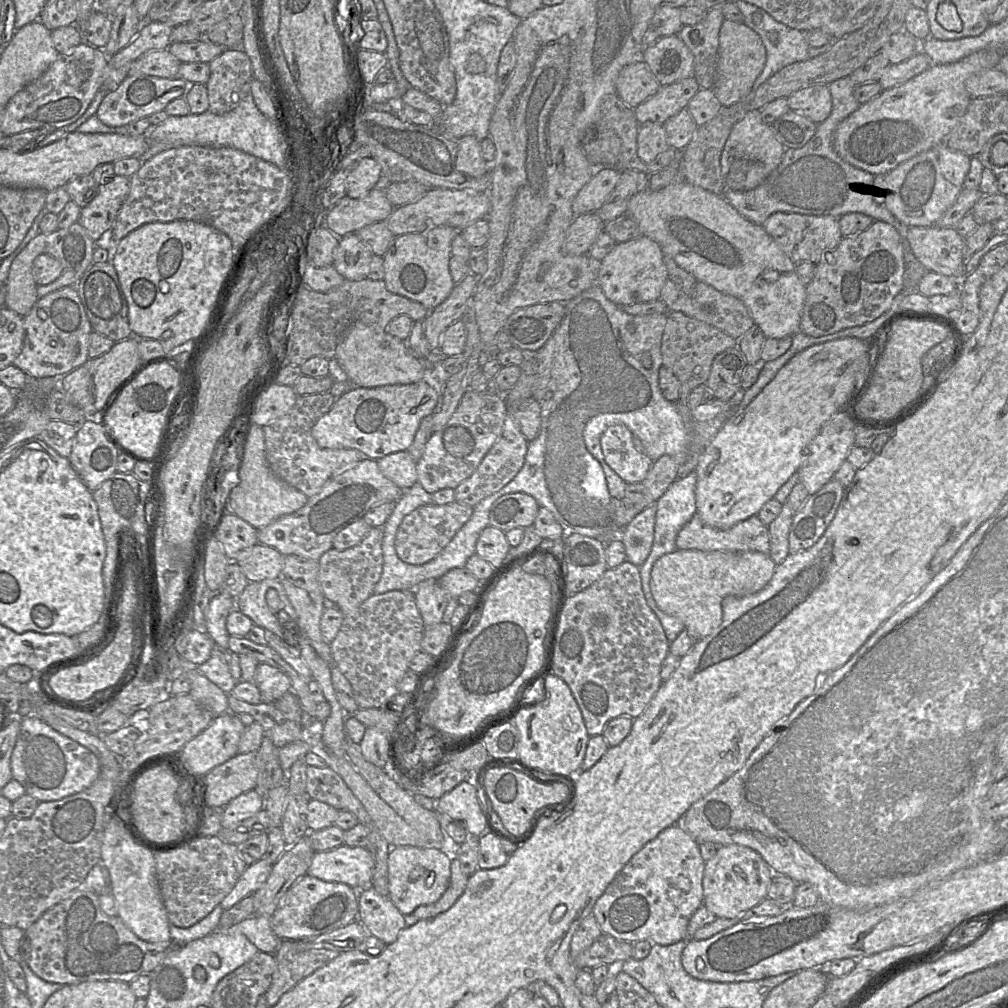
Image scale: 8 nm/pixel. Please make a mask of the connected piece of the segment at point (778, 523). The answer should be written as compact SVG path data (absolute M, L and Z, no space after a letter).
M783 503L777 518L769 524L770 556L776 565L784 562L789 553L789 533L794 512L788 503Z

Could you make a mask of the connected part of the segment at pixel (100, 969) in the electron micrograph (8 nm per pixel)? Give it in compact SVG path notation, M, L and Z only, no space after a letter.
M77 888L69 896L49 908L45 911L28 929L25 930L25 937L21 944L21 958L30 967L36 976L49 983L57 983L61 985L73 985L79 984L86 981L123 981L130 984L138 976L143 973L151 973L163 959L176 947L183 945L177 945L174 941L163 942L163 943L150 943L138 938L119 918L119 916L108 916L106 915L99 906L99 896L92 891L86 889Z

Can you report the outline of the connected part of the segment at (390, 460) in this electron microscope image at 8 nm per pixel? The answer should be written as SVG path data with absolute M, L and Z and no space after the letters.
M408 451L389 454L377 463L382 474L401 489L408 489L418 482L417 461Z

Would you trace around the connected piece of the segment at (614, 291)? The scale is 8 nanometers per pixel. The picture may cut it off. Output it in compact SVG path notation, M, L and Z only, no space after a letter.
M643 234L627 242L619 242L601 260L598 285L606 297L617 305L657 300L668 279L664 256L659 244Z

